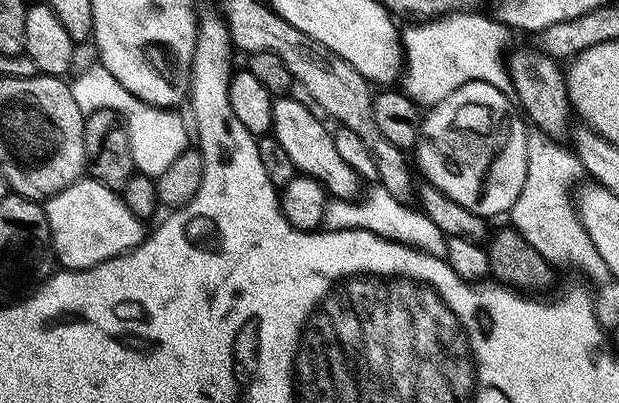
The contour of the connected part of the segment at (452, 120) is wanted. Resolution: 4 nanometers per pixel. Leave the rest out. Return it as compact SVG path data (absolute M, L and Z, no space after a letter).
M472 80L450 93L423 116L420 137L414 148L414 167L424 174L427 183L450 197L450 201L458 201L462 209L470 209L470 213L481 217L500 215L503 211L505 214L511 212L514 201L518 201L518 193L522 193L522 185L526 185L524 151L527 144L526 123L513 100L503 95L494 85Z

